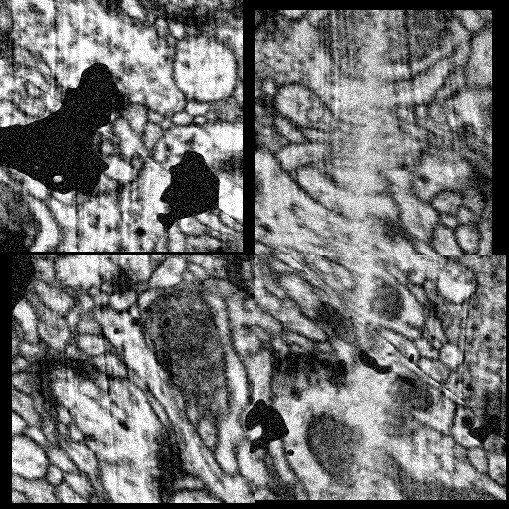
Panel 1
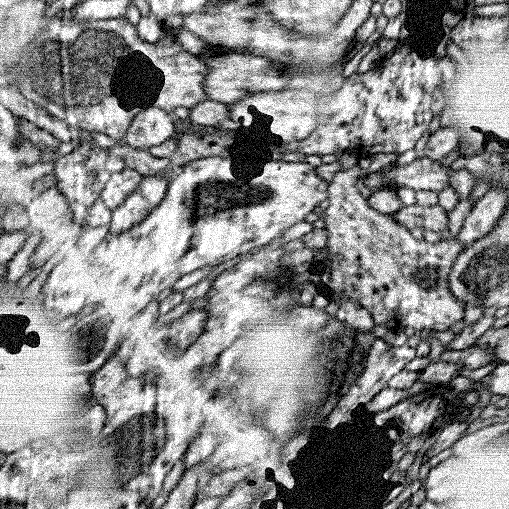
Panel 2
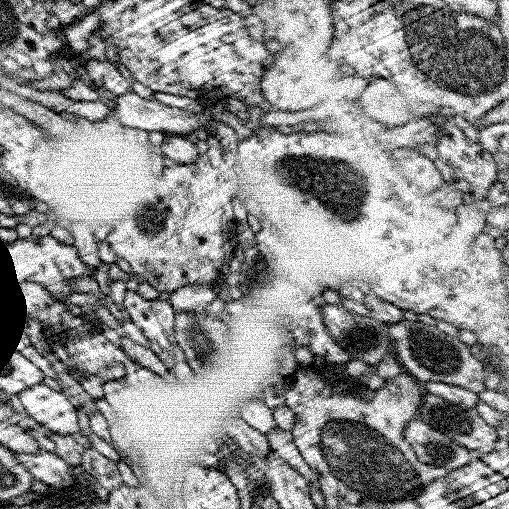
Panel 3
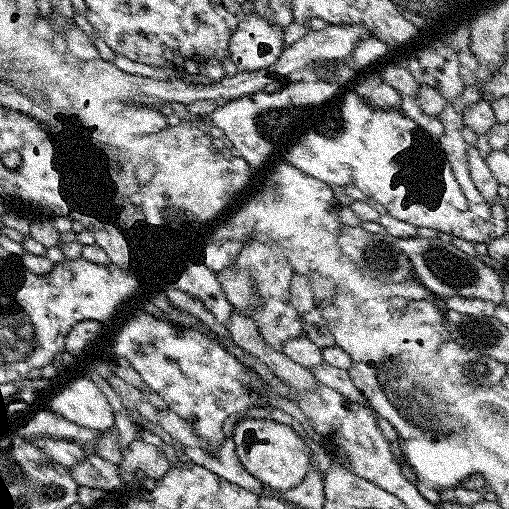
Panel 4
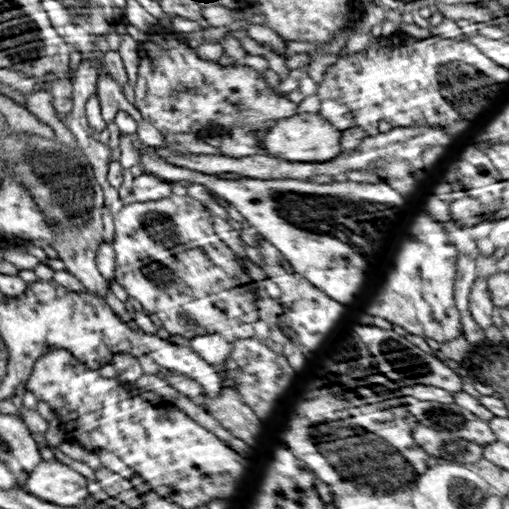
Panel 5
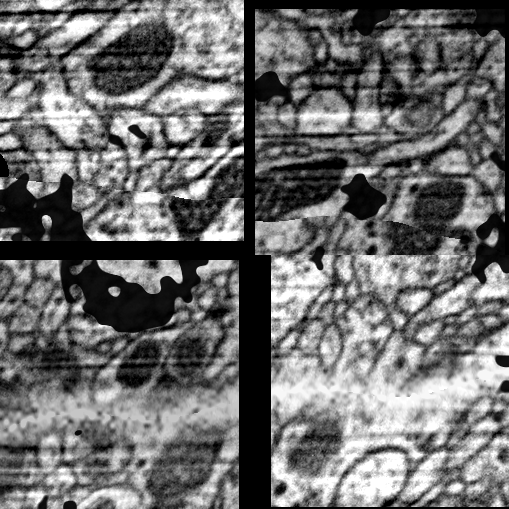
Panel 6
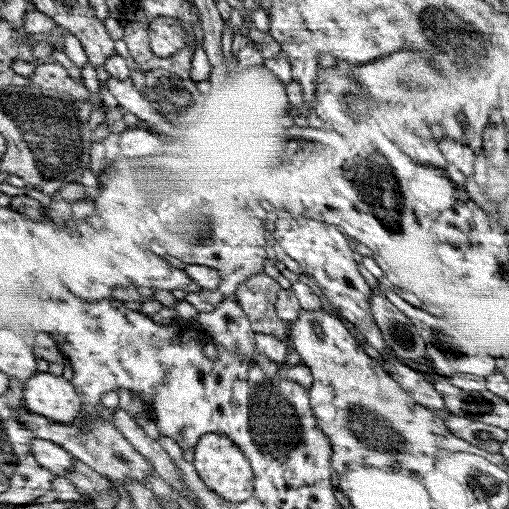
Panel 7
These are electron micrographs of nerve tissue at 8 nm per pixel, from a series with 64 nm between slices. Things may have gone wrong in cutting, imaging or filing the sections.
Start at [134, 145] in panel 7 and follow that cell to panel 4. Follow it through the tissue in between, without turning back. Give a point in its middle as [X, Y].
[137, 119]

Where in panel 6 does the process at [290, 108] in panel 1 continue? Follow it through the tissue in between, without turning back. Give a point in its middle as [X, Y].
[179, 127]

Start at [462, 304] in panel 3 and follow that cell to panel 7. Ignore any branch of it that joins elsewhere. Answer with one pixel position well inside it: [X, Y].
[433, 241]

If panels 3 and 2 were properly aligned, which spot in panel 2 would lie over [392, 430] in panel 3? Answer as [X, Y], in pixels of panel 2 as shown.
[112, 420]

